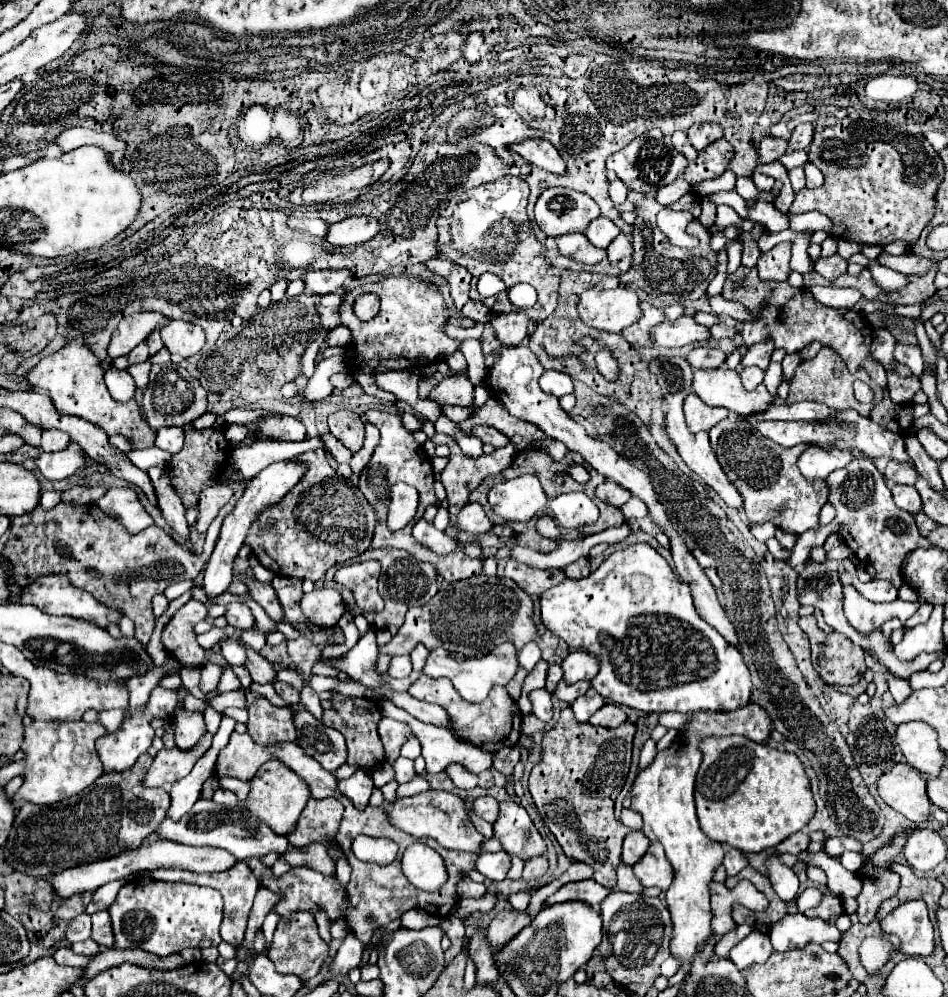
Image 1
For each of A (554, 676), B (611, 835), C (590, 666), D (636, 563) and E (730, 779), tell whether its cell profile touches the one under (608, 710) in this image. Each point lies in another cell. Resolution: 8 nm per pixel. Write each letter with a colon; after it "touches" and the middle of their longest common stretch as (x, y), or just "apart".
A: apart
B: touches (604, 726)
C: apart
D: touches (612, 702)
E: apart

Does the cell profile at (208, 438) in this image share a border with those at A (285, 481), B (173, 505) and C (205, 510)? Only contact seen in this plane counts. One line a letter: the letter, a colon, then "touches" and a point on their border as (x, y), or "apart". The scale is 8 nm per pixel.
A: apart
B: touches (173, 488)
C: touches (201, 491)

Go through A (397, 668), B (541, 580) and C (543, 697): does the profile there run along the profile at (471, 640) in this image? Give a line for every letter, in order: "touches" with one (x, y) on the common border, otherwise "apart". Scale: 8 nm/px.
A: touches (400, 654)
B: touches (519, 586)
C: apart

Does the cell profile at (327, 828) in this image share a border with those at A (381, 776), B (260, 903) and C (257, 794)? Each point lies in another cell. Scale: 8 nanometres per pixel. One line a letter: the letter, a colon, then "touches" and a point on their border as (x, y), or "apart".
A: apart
B: apart
C: touches (299, 817)

